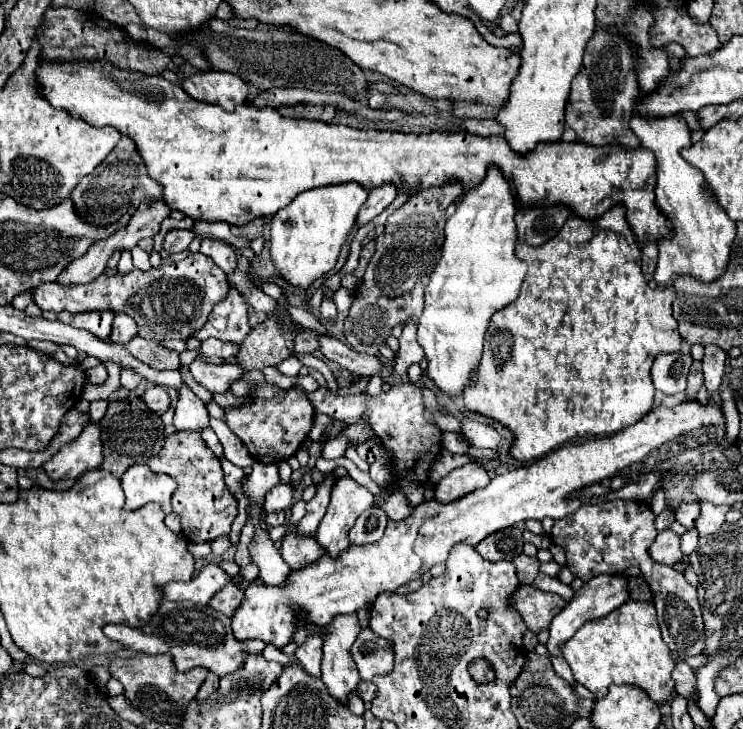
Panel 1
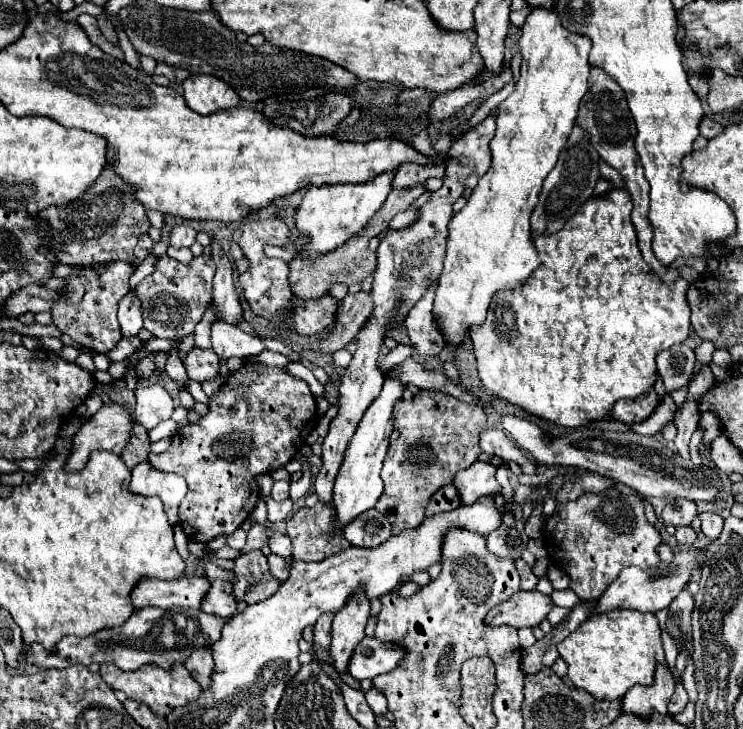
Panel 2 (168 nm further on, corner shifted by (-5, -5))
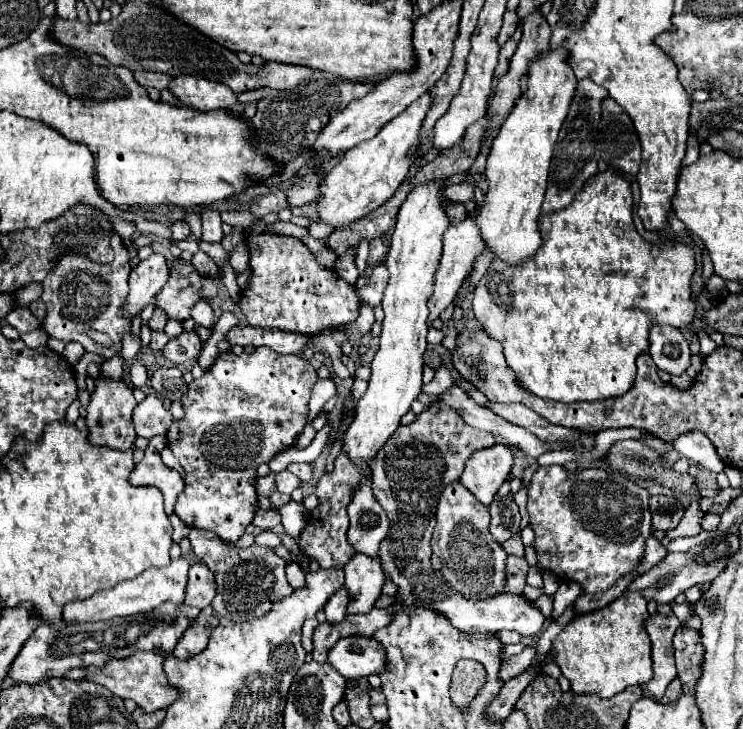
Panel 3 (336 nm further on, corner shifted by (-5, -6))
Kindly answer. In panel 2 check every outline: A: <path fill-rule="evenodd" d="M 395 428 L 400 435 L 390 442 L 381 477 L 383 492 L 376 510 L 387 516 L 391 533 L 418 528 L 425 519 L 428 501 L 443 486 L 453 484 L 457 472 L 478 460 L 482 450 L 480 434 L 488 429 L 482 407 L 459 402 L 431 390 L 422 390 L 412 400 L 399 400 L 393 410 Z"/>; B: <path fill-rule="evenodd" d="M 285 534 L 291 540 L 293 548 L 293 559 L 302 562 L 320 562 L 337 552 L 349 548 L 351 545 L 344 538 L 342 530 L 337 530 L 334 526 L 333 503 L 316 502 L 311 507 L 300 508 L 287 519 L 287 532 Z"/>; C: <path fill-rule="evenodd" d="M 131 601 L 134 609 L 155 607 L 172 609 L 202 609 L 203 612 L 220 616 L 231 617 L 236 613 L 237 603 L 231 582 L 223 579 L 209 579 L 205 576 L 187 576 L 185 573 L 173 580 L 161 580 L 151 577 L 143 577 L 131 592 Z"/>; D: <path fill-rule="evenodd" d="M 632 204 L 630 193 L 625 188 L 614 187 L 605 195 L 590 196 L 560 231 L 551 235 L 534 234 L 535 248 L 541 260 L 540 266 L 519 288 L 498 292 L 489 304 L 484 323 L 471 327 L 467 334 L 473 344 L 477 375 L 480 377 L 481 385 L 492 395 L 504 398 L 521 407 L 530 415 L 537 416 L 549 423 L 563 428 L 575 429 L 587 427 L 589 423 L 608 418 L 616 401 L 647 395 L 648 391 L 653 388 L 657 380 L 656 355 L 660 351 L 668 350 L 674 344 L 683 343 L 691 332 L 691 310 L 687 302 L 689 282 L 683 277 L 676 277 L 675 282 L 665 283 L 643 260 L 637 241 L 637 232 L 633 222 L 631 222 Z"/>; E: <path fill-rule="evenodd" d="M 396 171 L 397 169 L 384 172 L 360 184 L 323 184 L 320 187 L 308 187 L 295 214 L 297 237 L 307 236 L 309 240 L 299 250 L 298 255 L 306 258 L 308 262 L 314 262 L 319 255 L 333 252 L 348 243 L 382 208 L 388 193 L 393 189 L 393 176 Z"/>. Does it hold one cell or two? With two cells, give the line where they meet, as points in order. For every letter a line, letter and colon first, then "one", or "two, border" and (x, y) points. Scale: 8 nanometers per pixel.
A: one
B: one
C: two, border (210, 580), (207, 592), (200, 604), (201, 608)
D: one
E: one

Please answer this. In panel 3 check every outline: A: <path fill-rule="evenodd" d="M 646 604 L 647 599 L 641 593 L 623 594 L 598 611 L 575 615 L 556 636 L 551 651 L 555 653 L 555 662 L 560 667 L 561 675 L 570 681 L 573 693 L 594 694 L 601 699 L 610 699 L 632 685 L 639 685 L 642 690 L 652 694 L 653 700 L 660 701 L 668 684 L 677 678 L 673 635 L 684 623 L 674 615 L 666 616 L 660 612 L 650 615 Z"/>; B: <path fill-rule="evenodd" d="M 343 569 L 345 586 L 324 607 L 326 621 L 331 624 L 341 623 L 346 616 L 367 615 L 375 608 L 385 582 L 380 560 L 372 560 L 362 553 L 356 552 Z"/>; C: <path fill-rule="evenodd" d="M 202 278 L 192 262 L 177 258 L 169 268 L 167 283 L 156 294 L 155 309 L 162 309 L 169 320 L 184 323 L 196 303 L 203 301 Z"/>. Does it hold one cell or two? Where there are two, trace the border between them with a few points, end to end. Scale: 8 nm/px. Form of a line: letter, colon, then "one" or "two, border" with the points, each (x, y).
A: two, border (651, 615), (645, 621), (644, 628), (650, 642), (652, 676), (647, 682), (640, 685)
B: two, border (345, 585), (347, 591), (345, 613), (347, 615)
C: one

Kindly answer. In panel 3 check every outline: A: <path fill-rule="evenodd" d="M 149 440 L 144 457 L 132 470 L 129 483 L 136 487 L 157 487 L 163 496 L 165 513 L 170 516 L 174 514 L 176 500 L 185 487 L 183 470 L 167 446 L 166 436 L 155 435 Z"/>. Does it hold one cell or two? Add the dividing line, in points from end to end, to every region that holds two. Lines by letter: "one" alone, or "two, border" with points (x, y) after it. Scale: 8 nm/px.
A: two, border (166, 445), (160, 451), (161, 460), (181, 474)

